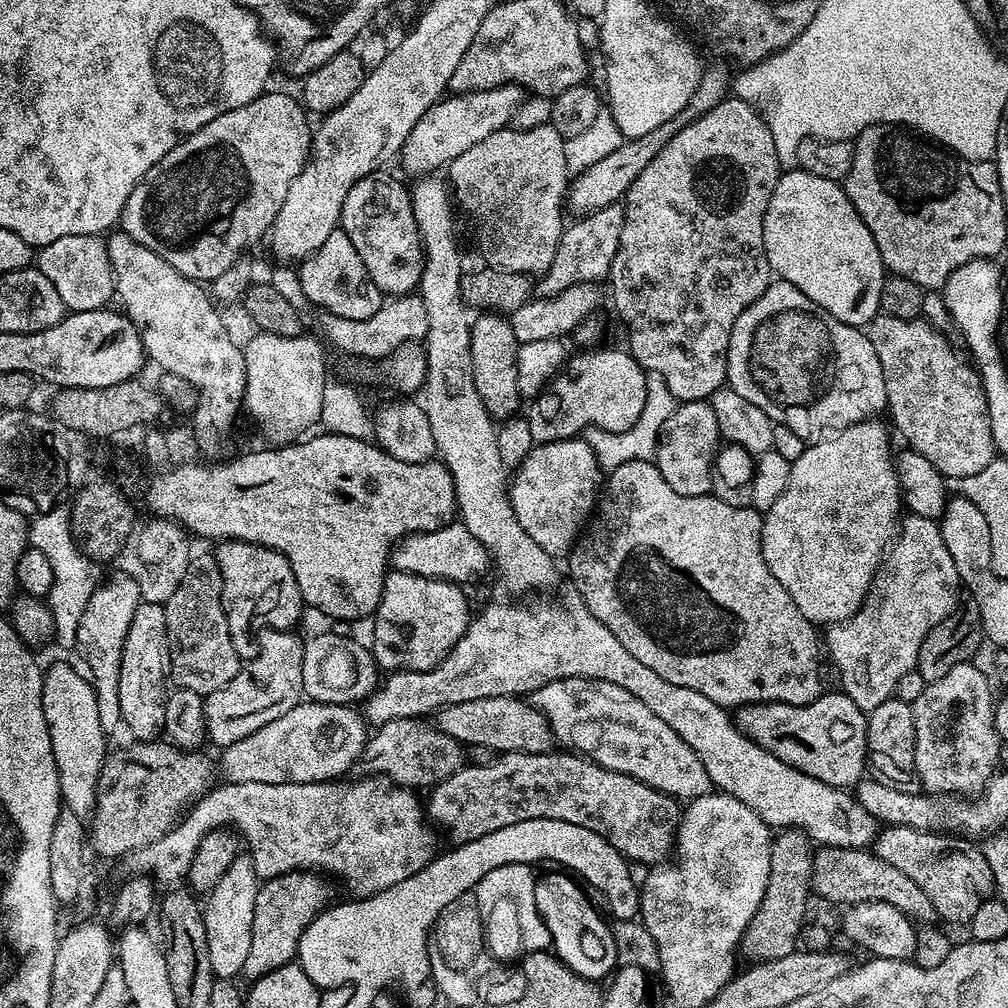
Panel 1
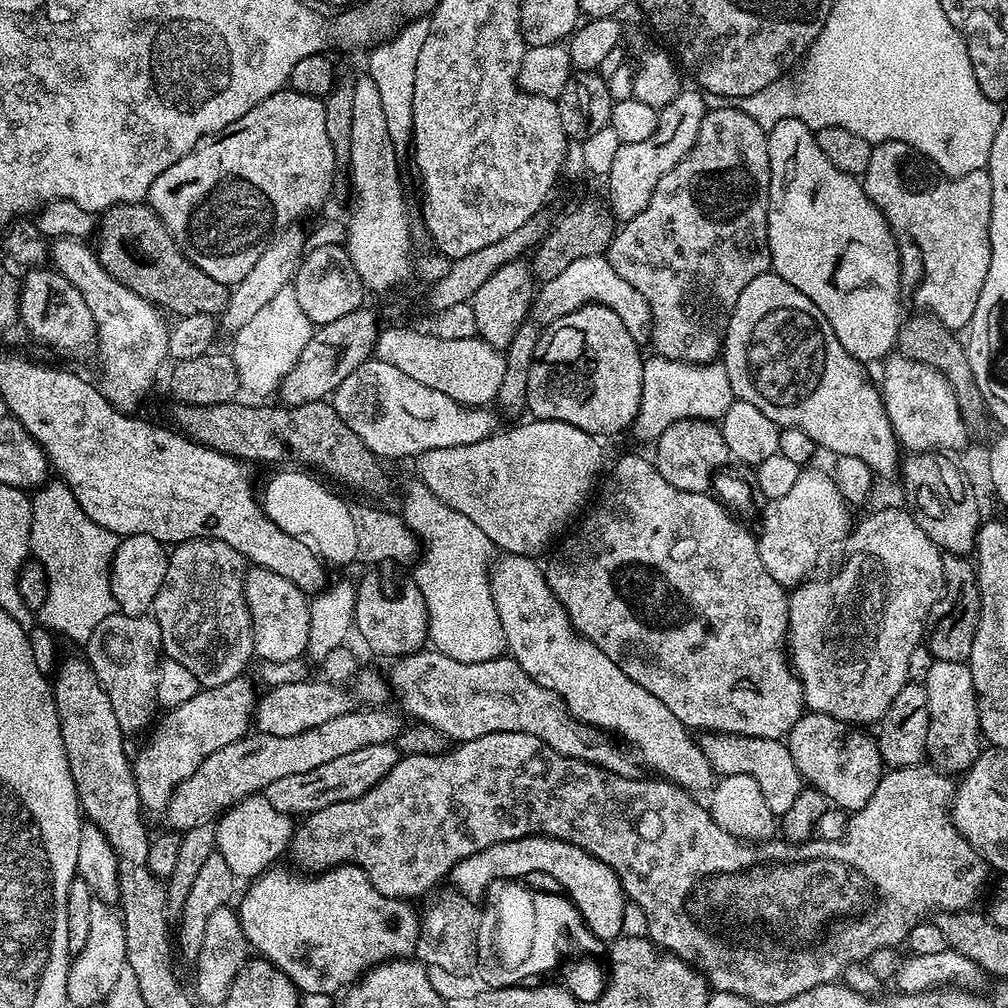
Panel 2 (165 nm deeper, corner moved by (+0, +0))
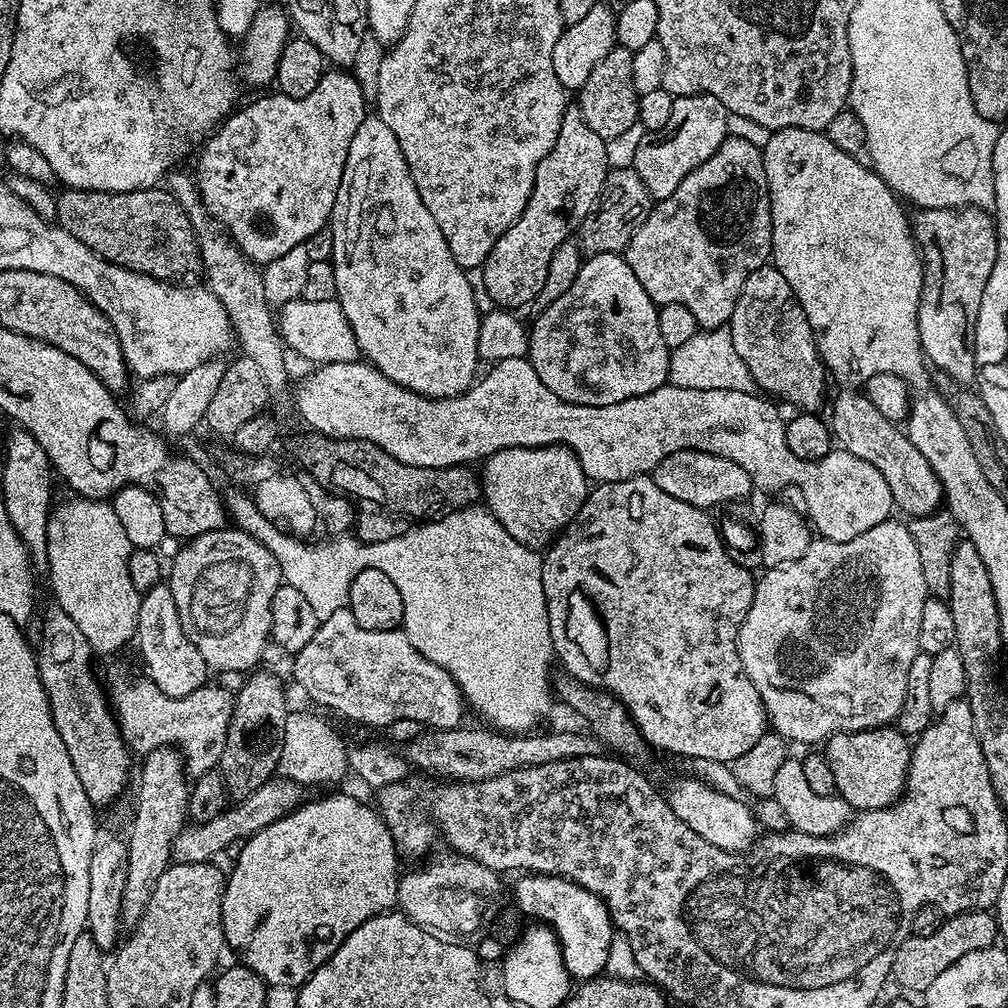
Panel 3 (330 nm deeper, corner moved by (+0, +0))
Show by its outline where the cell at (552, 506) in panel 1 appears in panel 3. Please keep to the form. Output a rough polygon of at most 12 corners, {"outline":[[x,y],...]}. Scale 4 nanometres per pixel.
{"outline":[[564,445],[486,458],[483,503],[527,548],[547,547],[590,491]]}

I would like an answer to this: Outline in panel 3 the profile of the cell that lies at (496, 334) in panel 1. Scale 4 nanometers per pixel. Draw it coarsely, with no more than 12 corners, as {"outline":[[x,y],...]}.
{"outline":[[565,111],[518,222],[483,262],[519,310],[599,205],[605,140]]}

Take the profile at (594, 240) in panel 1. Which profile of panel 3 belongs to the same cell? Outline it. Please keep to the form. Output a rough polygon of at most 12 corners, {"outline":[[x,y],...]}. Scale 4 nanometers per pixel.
{"outline":[[705,92],[673,99],[669,122],[631,167],[653,201],[729,137],[729,115]]}

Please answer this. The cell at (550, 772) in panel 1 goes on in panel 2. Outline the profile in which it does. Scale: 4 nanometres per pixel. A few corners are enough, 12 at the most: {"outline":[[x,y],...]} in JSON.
{"outline":[[525,732],[401,755],[291,863],[411,901],[486,846],[606,862],[709,989],[778,1006],[990,875],[953,777],[739,840]]}

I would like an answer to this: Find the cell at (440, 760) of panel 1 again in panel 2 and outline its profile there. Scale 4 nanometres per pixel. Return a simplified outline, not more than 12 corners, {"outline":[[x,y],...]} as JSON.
{"outline":[[362,746],[270,782],[279,812],[307,814],[366,794],[400,758]]}

